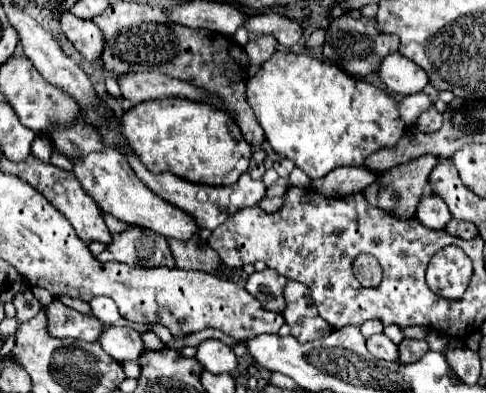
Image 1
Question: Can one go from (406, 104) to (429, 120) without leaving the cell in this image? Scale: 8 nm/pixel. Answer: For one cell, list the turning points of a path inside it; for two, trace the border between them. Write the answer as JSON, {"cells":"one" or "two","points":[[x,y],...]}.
{"cells":"two","points":[[414,127],[416,121],[418,120],[418,117],[420,117],[420,115],[424,113],[425,110],[428,110],[431,106],[433,106]]}

